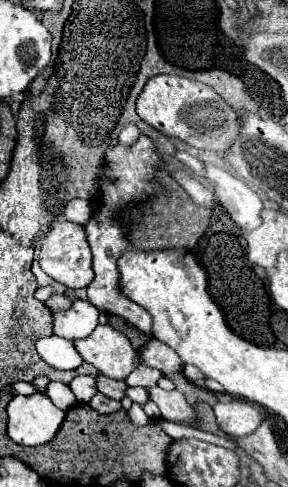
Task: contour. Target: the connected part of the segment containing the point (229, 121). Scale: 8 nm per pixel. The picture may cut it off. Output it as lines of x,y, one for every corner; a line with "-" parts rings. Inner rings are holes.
152,76
138,96
136,112
146,124
156,128
158,132
180,138
194,148
206,148
218,154
224,154
232,146
232,140
240,136
238,112
220,94
216,94
212,86
184,76

